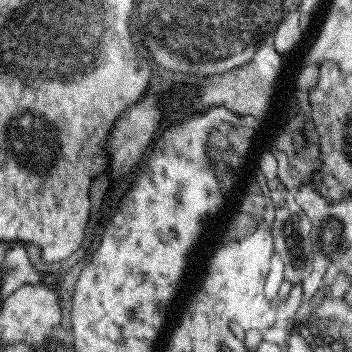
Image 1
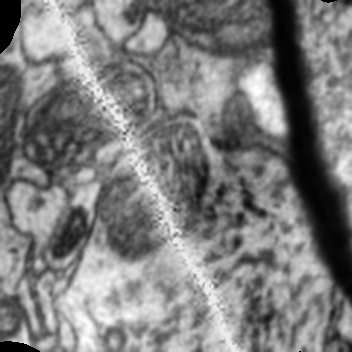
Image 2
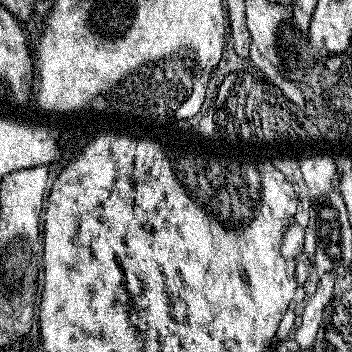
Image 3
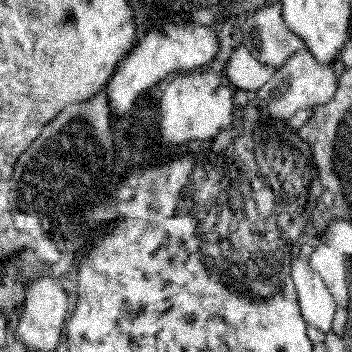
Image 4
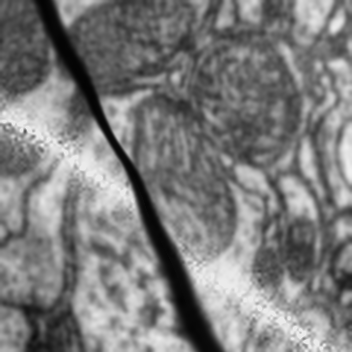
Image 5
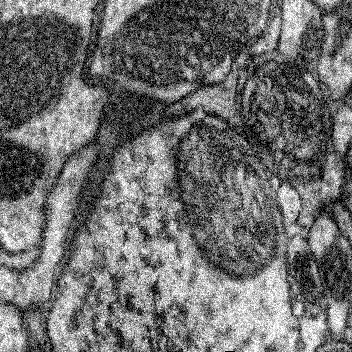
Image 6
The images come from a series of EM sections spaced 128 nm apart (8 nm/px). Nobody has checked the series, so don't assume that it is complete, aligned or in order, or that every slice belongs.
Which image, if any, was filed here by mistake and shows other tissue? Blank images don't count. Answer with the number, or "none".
none

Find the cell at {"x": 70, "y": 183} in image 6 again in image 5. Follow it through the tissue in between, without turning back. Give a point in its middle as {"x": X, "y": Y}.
{"x": 27, "y": 272}

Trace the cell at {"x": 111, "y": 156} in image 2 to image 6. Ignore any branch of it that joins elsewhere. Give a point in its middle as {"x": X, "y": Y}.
{"x": 290, "y": 201}

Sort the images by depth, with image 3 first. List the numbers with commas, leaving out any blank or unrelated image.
3, 5, 6, 1, 2, 4

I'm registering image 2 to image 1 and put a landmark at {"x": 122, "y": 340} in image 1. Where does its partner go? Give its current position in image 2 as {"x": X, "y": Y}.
{"x": 275, "y": 320}

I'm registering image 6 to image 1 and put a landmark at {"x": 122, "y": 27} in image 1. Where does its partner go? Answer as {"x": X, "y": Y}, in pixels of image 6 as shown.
{"x": 96, "y": 40}

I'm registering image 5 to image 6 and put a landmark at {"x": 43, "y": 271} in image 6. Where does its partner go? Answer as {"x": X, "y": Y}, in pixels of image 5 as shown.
{"x": 56, "y": 252}

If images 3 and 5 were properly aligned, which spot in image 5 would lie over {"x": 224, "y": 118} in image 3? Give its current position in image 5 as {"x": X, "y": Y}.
{"x": 207, "y": 78}

